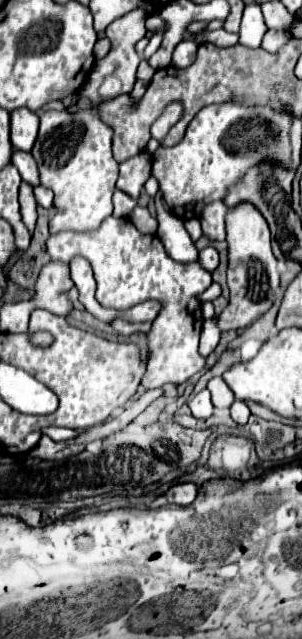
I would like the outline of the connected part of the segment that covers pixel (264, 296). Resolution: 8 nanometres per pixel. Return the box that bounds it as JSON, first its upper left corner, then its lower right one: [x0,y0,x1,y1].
[216,201,280,331]

